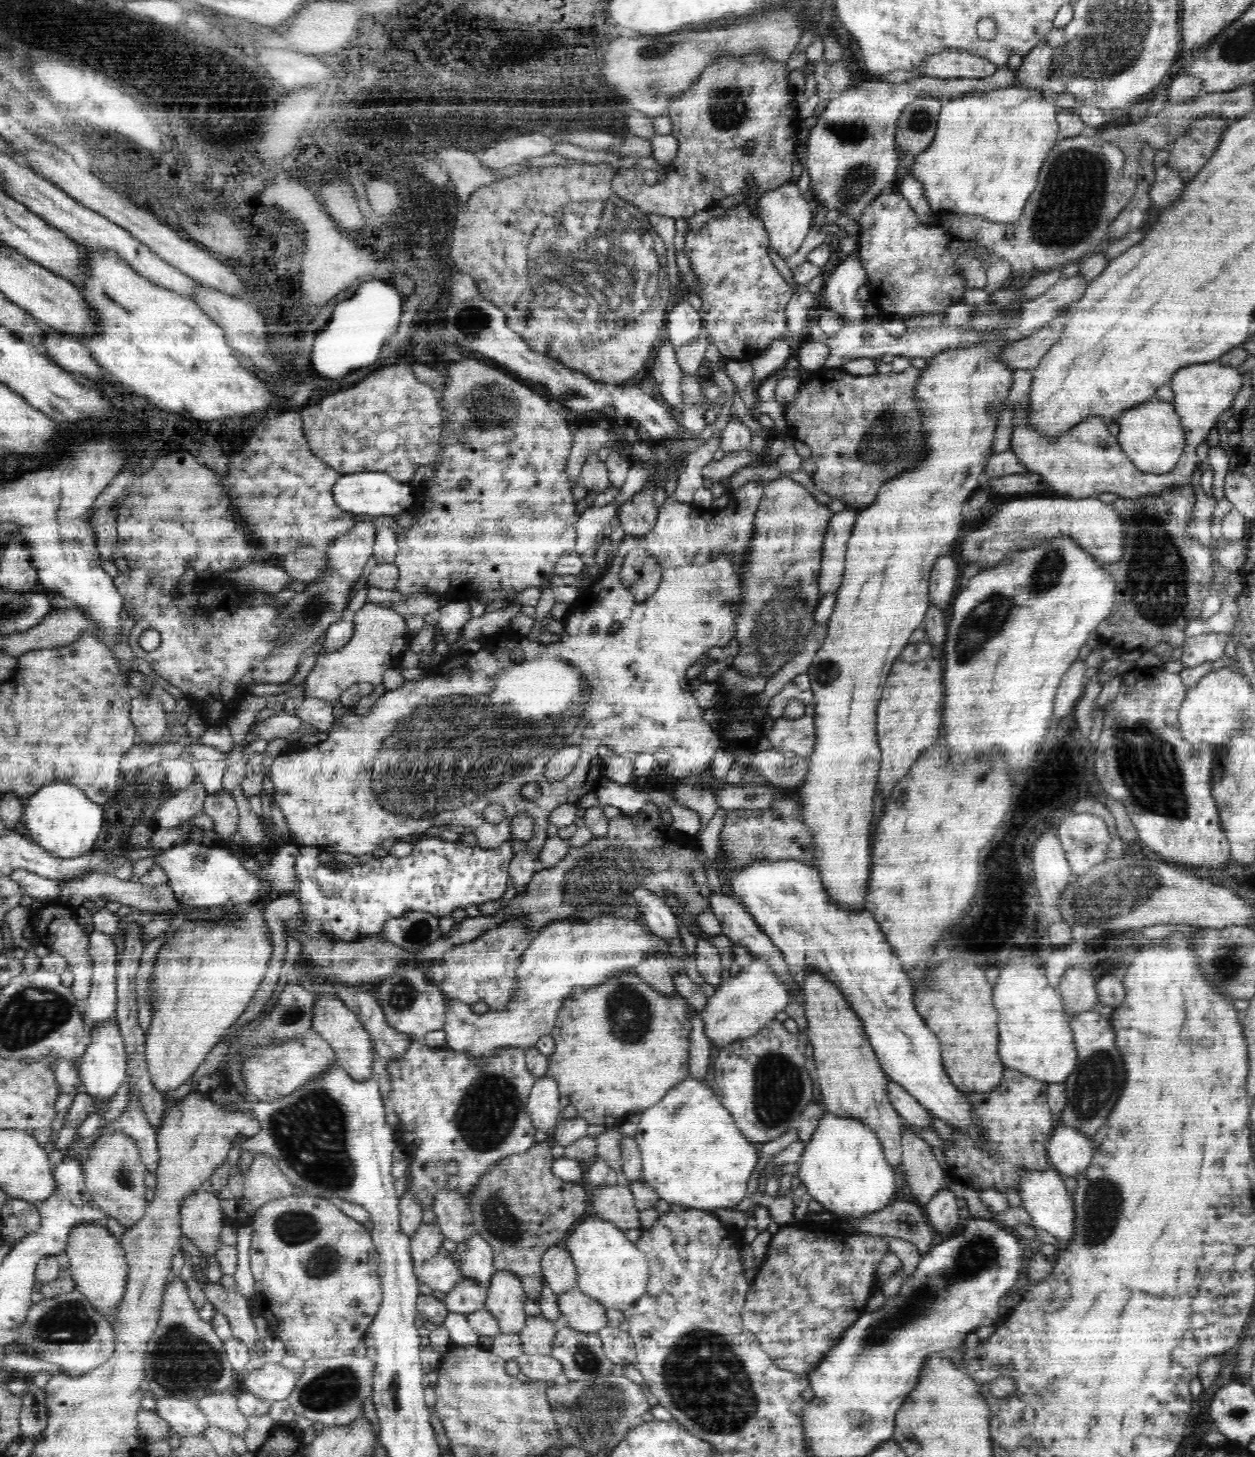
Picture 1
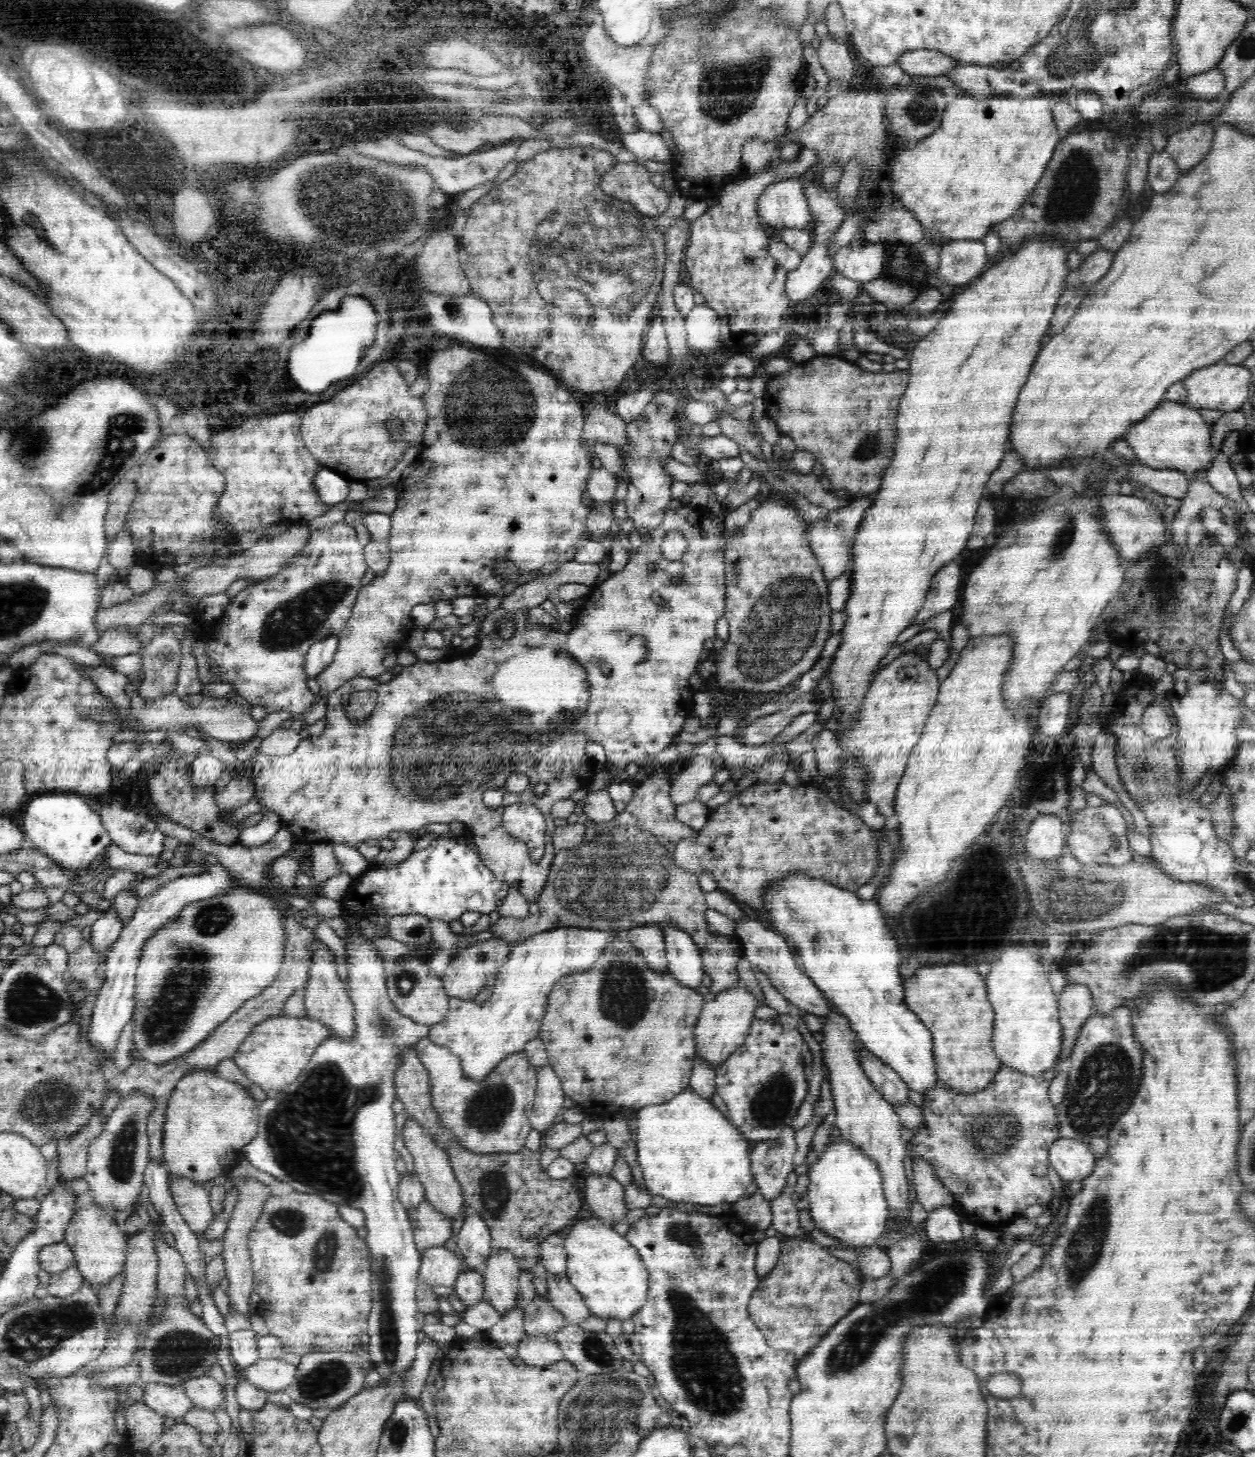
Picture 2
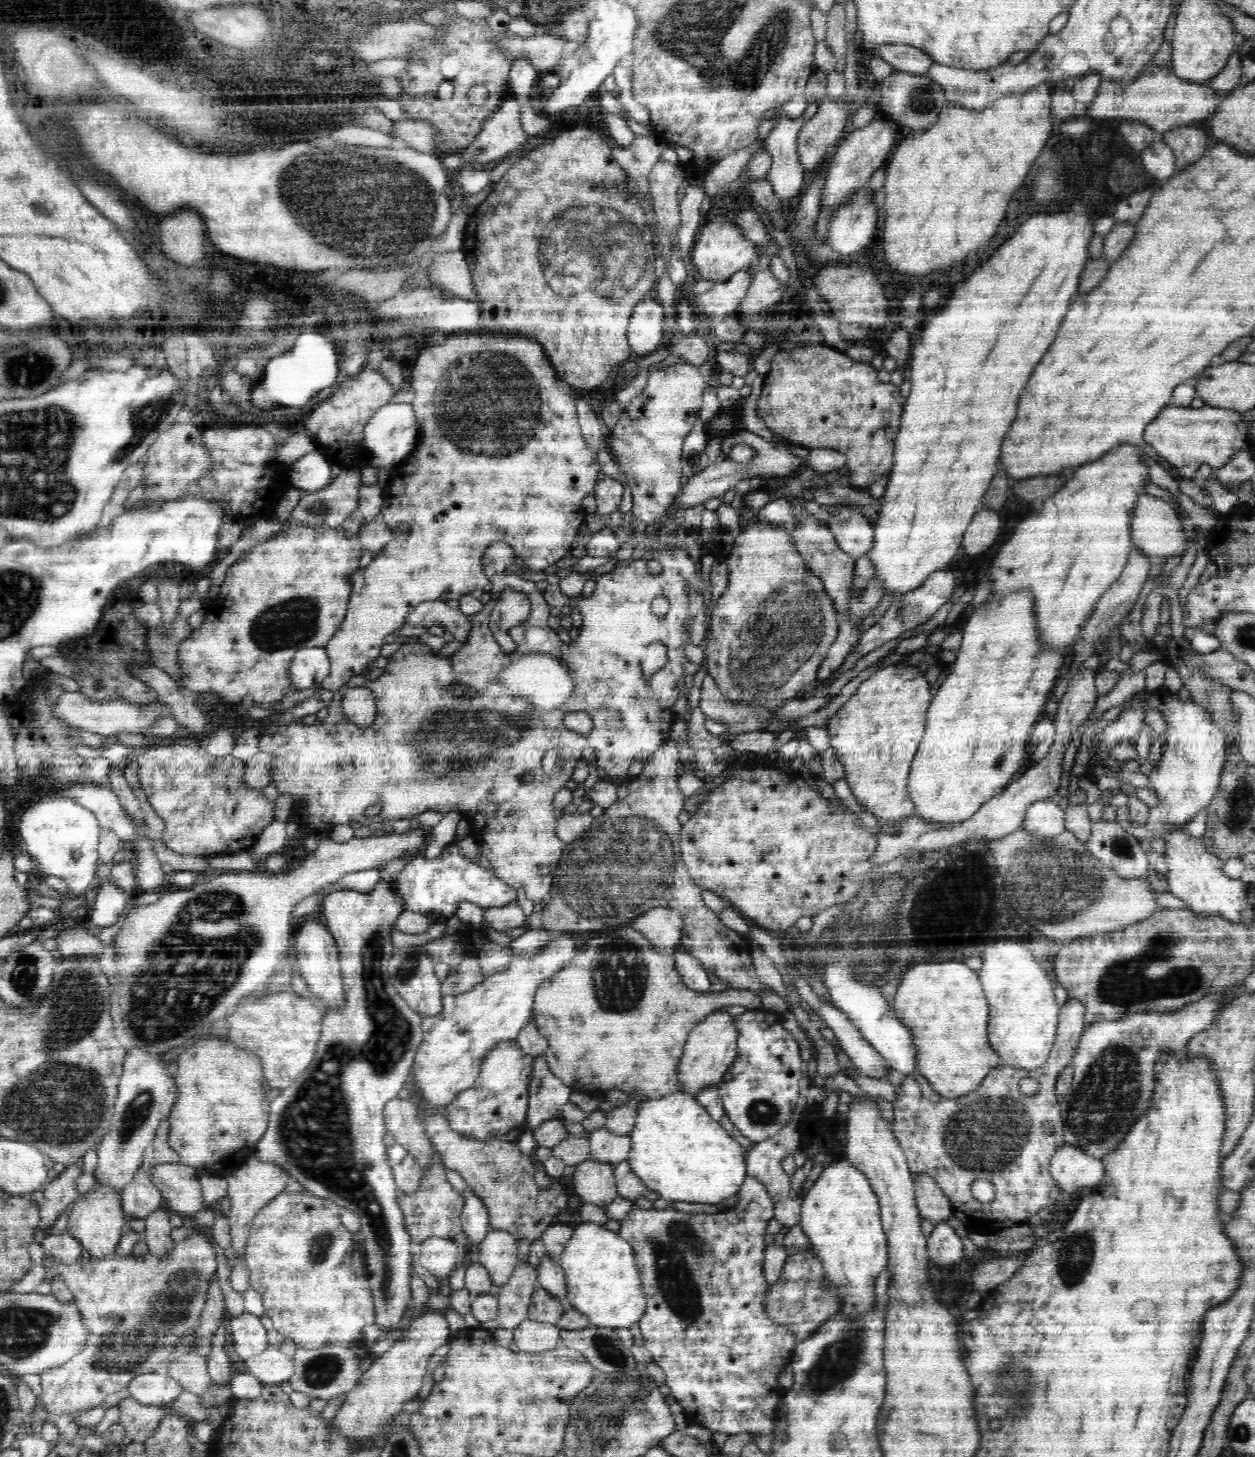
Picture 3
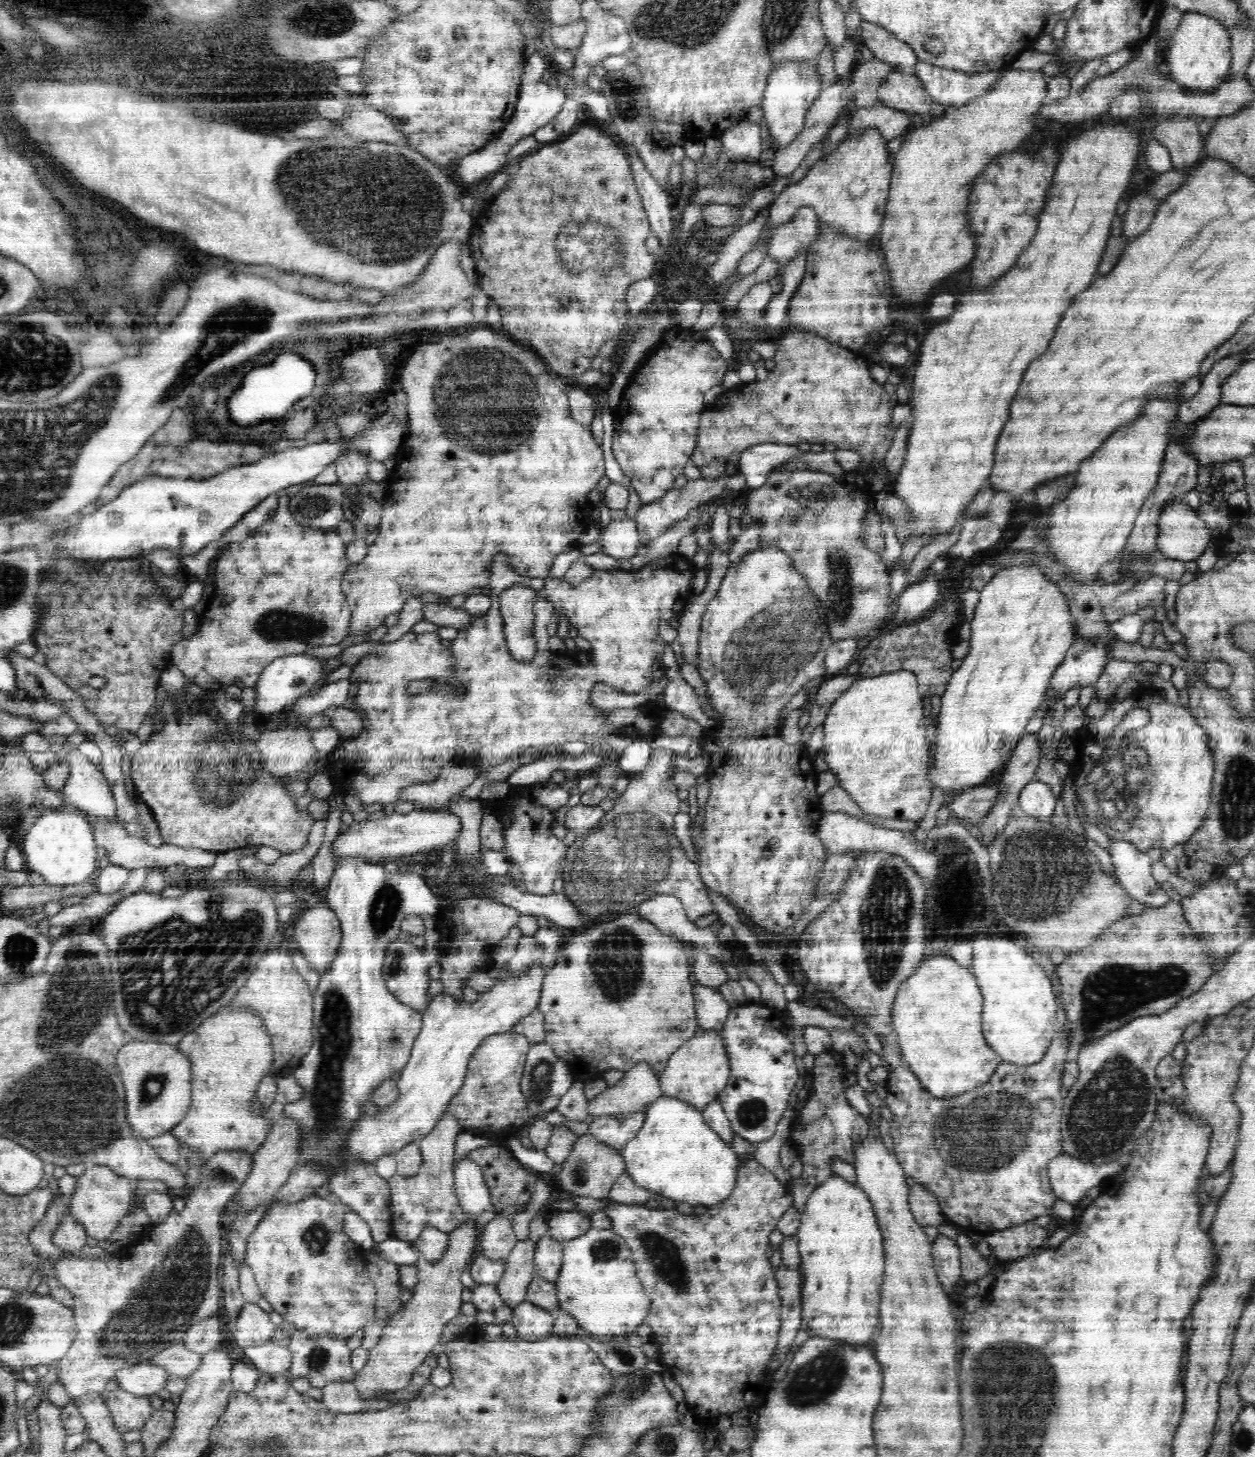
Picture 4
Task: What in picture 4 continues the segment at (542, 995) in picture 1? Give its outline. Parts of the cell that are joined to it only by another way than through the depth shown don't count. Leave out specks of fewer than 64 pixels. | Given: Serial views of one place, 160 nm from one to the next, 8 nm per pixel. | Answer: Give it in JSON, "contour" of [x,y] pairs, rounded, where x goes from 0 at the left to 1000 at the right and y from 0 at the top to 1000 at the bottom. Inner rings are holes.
{"contour":[[[425,662],[418,668],[400,673],[394,672],[394,677],[381,682],[379,686],[375,689],[369,686],[365,687],[355,682],[345,684],[341,692],[336,695],[335,708],[330,714],[327,725],[316,743],[317,755],[308,760],[303,760],[300,765],[288,765],[288,767],[285,767],[285,770],[282,770],[282,774],[279,776],[279,780],[276,781],[276,789],[279,789],[280,794],[299,798],[305,793],[315,792],[324,785],[333,784],[334,782],[339,780],[351,770],[352,766],[356,763],[358,756],[370,745],[373,736],[373,729],[382,717],[386,715],[386,712],[408,707],[416,699],[427,692],[435,668],[435,665],[432,662]]]}

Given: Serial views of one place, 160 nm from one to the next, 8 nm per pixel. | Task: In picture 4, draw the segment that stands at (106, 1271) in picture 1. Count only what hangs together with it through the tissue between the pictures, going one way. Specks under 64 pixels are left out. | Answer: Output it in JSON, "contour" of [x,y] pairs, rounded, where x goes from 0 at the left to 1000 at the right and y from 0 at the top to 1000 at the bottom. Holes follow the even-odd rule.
{"contour":[[[74,800],[61,808],[60,818],[55,821],[54,833],[63,839],[70,848],[76,851],[84,851],[90,847],[94,839],[103,833],[104,829],[107,810],[92,806],[87,800]]]}

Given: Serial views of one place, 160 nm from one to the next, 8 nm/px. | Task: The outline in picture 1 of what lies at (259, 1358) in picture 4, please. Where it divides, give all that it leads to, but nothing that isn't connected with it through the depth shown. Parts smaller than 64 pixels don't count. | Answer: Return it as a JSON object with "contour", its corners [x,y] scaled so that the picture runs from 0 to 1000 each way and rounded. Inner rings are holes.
{"contour":[[[211,935],[207,939],[199,941],[193,947],[192,952],[210,961],[222,962],[233,957],[236,949],[237,944],[229,938],[224,935]]]}

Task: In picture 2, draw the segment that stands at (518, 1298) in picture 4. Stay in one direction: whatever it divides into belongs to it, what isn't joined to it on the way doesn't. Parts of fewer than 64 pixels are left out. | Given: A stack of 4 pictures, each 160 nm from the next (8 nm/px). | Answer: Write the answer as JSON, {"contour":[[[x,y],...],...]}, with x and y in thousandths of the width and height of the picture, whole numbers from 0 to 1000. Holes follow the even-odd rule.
{"contour":[[[416,889],[414,891],[412,896],[399,905],[392,911],[388,914],[388,918],[394,920],[395,924],[402,926],[402,923],[413,925],[418,917],[418,899],[420,895],[417,894]]]}

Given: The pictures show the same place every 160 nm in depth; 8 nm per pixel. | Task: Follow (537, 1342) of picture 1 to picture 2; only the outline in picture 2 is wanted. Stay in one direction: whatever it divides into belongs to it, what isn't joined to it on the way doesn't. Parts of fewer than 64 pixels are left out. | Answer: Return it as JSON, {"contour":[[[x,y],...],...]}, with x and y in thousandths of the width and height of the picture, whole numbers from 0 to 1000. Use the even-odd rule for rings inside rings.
{"contour":[[[429,889],[417,899],[417,912],[419,916],[424,916],[424,918],[440,917],[449,910],[455,909],[451,903],[440,897],[438,892],[435,893]]]}

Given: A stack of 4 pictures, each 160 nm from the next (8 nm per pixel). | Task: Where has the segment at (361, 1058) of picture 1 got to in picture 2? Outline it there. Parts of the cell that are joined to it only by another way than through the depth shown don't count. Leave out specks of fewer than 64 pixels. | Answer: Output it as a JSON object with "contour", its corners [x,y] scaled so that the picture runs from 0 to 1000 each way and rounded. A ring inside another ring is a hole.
{"contour":[[[257,647],[253,649],[253,652],[249,658],[247,663],[247,671],[243,677],[243,691],[245,697],[259,703],[264,710],[268,710],[273,714],[280,714],[282,711],[282,690],[276,677],[271,673],[268,667],[268,661],[266,654]]]}

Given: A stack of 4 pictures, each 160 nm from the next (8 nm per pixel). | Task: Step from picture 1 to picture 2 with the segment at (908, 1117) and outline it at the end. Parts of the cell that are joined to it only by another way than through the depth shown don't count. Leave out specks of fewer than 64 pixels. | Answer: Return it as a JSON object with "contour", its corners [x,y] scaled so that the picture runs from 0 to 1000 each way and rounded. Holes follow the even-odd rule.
{"contour":[[[687,718],[685,731],[698,748],[710,758],[724,758],[724,747],[715,736]]]}

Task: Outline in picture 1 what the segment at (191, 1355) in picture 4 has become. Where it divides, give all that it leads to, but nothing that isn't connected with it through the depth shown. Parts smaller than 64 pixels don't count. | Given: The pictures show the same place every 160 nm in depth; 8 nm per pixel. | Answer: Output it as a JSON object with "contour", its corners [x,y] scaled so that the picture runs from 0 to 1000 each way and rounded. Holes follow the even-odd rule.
{"contour":[[[187,955],[171,955],[159,960],[159,967],[167,978],[174,979],[190,986],[194,986],[198,976],[189,965]]]}

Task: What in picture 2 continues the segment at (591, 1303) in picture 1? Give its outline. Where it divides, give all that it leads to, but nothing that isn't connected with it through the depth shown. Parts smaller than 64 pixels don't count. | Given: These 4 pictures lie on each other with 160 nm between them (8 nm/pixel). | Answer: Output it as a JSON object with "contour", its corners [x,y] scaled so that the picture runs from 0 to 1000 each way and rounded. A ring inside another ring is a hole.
{"contour":[[[437,874],[437,892],[441,898],[451,903],[456,909],[461,909],[473,903],[465,891],[453,880],[452,875],[441,876]]]}

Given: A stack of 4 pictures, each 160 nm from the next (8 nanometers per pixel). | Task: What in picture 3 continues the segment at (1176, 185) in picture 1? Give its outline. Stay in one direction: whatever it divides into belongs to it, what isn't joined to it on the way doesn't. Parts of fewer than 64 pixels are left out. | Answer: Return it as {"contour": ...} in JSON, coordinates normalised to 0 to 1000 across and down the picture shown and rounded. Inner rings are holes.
{"contour":[[[924,95],[909,106],[912,117],[925,124],[937,119],[936,107],[935,103]]]}

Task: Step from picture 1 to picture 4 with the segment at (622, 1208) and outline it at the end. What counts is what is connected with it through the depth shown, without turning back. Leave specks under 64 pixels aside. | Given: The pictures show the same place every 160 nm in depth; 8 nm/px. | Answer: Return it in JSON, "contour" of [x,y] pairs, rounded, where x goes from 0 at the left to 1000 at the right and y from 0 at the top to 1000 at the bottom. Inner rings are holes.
{"contour":[[[469,778],[461,780],[448,800],[449,802],[445,806],[446,815],[457,820],[475,823],[484,822],[489,811],[499,804],[499,798],[494,790],[476,784]]]}

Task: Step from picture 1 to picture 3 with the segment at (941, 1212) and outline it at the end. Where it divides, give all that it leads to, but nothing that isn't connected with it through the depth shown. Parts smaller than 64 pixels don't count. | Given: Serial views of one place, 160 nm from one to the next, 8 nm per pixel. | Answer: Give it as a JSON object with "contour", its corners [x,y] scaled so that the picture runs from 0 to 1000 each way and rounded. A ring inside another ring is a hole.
{"contour":[[[754,838],[746,839],[739,848],[739,859],[745,870],[757,869],[768,863],[766,849]]]}

